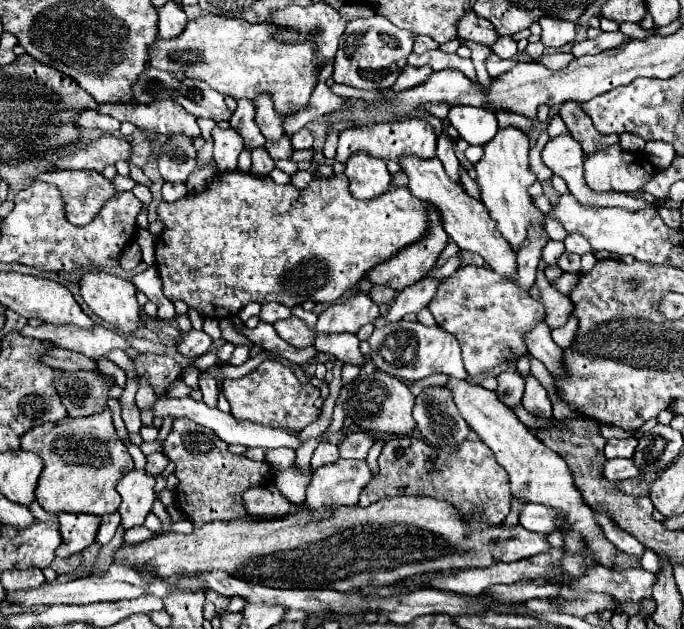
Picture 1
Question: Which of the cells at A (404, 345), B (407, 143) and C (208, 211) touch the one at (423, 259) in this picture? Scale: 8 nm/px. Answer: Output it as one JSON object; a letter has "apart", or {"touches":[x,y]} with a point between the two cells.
{"A":"apart","B":"apart","C":{"touches":[409,245]}}

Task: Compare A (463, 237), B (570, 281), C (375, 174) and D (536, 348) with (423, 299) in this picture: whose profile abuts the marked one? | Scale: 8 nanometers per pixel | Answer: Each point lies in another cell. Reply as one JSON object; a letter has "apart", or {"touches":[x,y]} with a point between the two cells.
{"A":"apart","B":"apart","C":"apart","D":"apart"}

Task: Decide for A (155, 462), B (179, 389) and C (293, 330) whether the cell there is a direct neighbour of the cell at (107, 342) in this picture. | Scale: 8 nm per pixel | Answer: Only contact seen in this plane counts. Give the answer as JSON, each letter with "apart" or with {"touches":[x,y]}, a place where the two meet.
{"A":"apart","B":"apart","C":"apart"}

